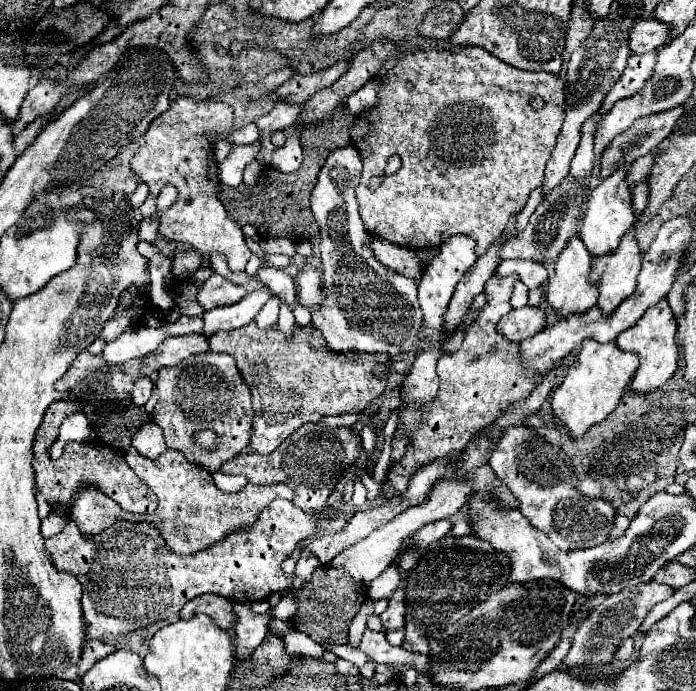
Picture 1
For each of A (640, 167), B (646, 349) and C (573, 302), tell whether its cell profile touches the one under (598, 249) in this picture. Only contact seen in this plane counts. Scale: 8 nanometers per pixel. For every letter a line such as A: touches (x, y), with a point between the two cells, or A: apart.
A: touches (625, 176)
B: apart
C: touches (585, 247)

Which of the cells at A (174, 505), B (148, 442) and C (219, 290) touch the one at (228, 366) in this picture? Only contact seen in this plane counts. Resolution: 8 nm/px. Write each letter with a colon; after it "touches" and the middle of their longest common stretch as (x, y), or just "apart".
A: touches (189, 460)
B: touches (161, 431)
C: apart

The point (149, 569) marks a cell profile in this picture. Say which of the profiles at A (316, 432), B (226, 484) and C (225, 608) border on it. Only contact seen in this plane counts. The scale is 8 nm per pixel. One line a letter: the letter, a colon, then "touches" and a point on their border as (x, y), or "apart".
A: touches (306, 511)
B: apart
C: touches (203, 594)

